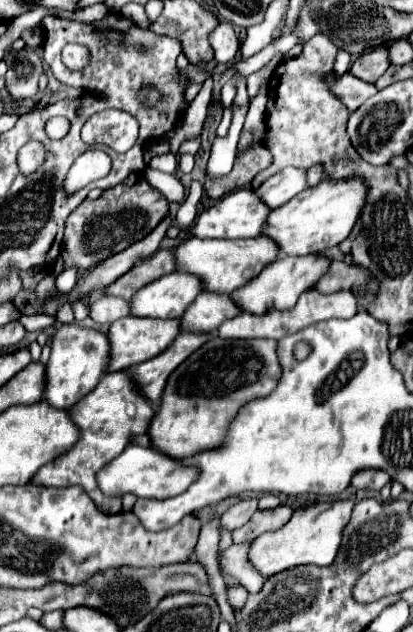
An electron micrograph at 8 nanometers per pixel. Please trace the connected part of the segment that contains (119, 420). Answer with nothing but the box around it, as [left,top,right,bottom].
[32,370,152,512]

